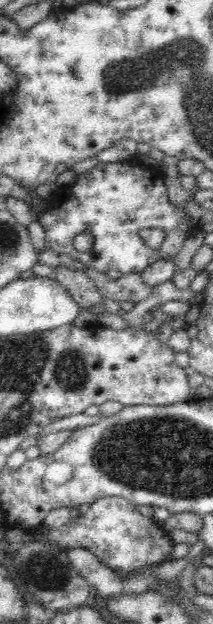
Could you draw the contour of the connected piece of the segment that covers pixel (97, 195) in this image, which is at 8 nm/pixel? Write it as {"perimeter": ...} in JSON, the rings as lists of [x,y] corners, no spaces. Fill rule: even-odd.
{"perimeter":[[[125,161],[98,164],[88,173],[77,175],[73,182],[58,188],[55,195],[49,200],[46,215],[42,215],[40,219],[40,225],[46,233],[47,248],[58,254],[66,254],[88,268],[106,274],[109,271],[120,271],[122,274],[142,273],[154,261],[175,258],[181,251],[185,240],[192,235],[195,227],[183,208],[177,209],[170,205],[165,181],[162,177],[156,176],[155,167],[144,165],[140,167],[140,165],[132,165]],[[154,228],[166,232],[166,239],[160,249],[150,249],[140,237],[141,229]],[[82,233],[89,233],[94,237],[94,246],[86,253],[78,251],[73,245],[74,238]]]}

